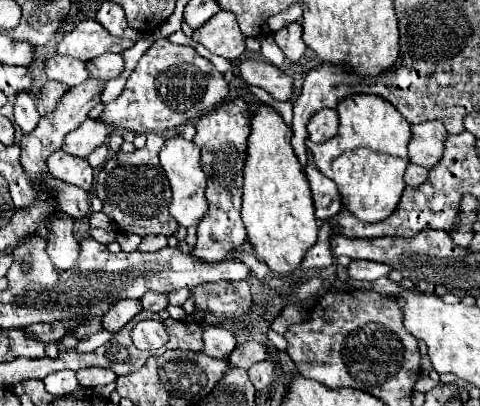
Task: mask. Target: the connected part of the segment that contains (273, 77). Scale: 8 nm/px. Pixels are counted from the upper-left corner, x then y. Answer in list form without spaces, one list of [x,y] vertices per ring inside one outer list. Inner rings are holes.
[[[258,59],[240,61],[238,71],[242,73],[242,77],[248,85],[266,89],[276,101],[290,101],[290,97],[294,93],[292,77],[266,61],[258,61]]]

